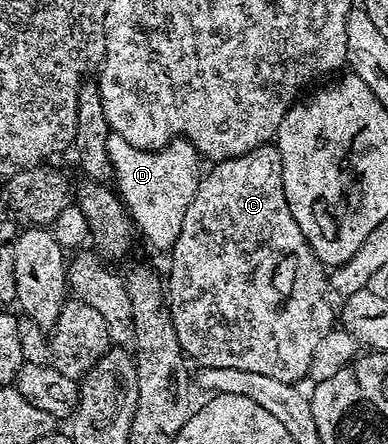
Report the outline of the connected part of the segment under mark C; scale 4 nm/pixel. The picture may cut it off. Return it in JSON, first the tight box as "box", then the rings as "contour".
{"box":[167,144,335,383],"contour":[[[269,144],[259,146],[243,156],[218,162],[212,169],[213,171],[206,178],[204,175],[198,181],[195,196],[187,208],[187,216],[183,216],[183,228],[179,228],[179,236],[168,255],[170,258],[169,278],[167,274],[167,305],[171,320],[175,324],[175,336],[179,336],[179,344],[186,359],[193,361],[194,358],[198,367],[240,368],[242,372],[257,372],[259,376],[269,376],[271,380],[300,383],[300,378],[304,379],[309,373],[311,356],[319,340],[323,340],[323,336],[327,336],[327,332],[334,329],[335,310],[334,307],[333,310],[329,307],[330,295],[327,293],[326,271],[322,263],[313,255],[312,248],[305,243],[305,237],[299,232],[295,220],[289,214],[288,206],[285,205],[276,149]]]}

